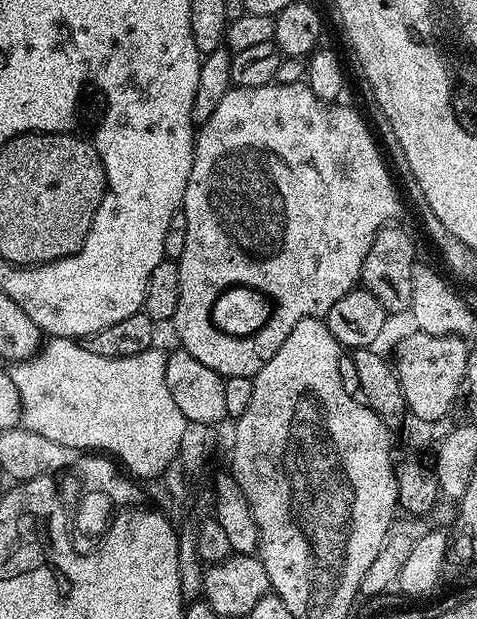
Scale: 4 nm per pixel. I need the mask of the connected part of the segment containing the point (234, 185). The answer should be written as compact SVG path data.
M273 82L257 88L232 86L222 98L222 102L215 107L214 114L199 125L196 146L192 150L194 162L190 170L190 182L186 182L182 205L186 214L186 250L182 250L178 261L180 293L174 325L176 324L176 336L180 339L179 347L198 358L202 366L210 366L210 370L222 377L256 376L258 370L262 370L262 366L266 366L266 362L270 362L270 358L278 354L278 346L286 342L286 334L290 334L290 330L294 330L294 326L302 322L302 318L327 317L330 306L334 306L334 302L338 302L342 294L357 287L362 262L366 262L366 254L370 254L370 246L378 230L395 221L392 219L400 208L400 200L396 197L396 188L392 185L394 176L378 147L377 137L364 116L362 118L354 109L343 108L342 105L340 102L318 98L304 82Z

